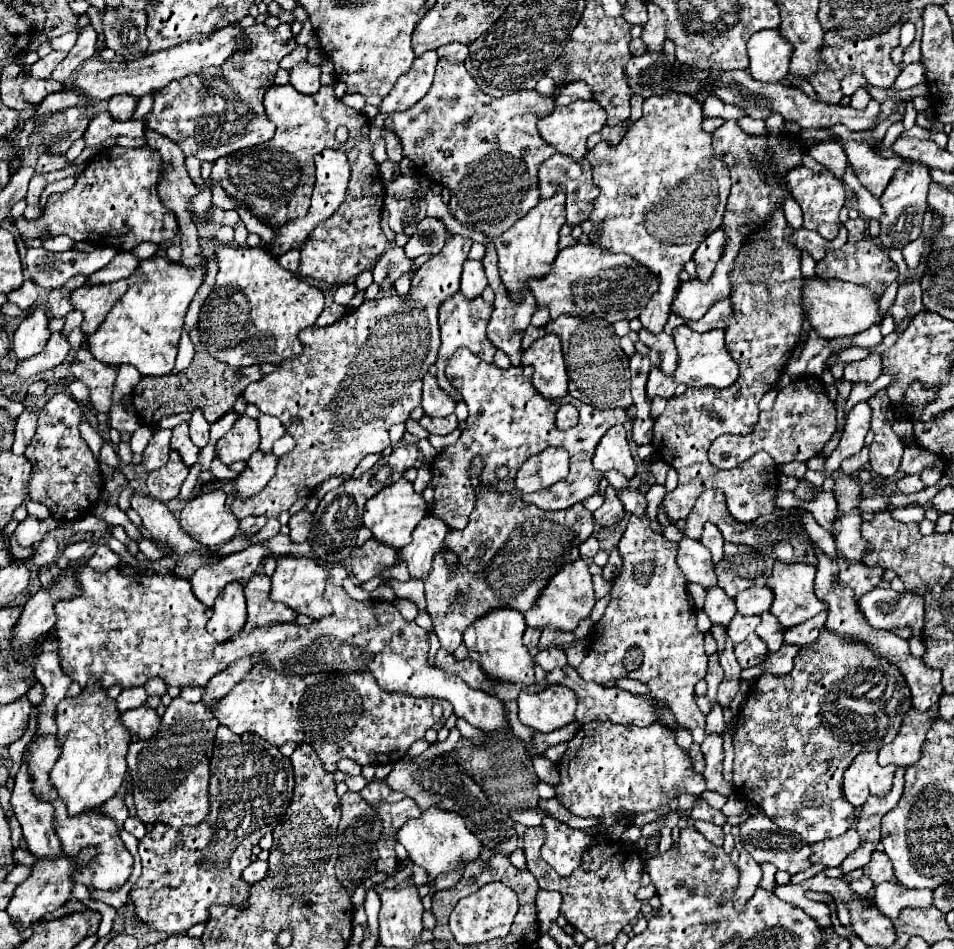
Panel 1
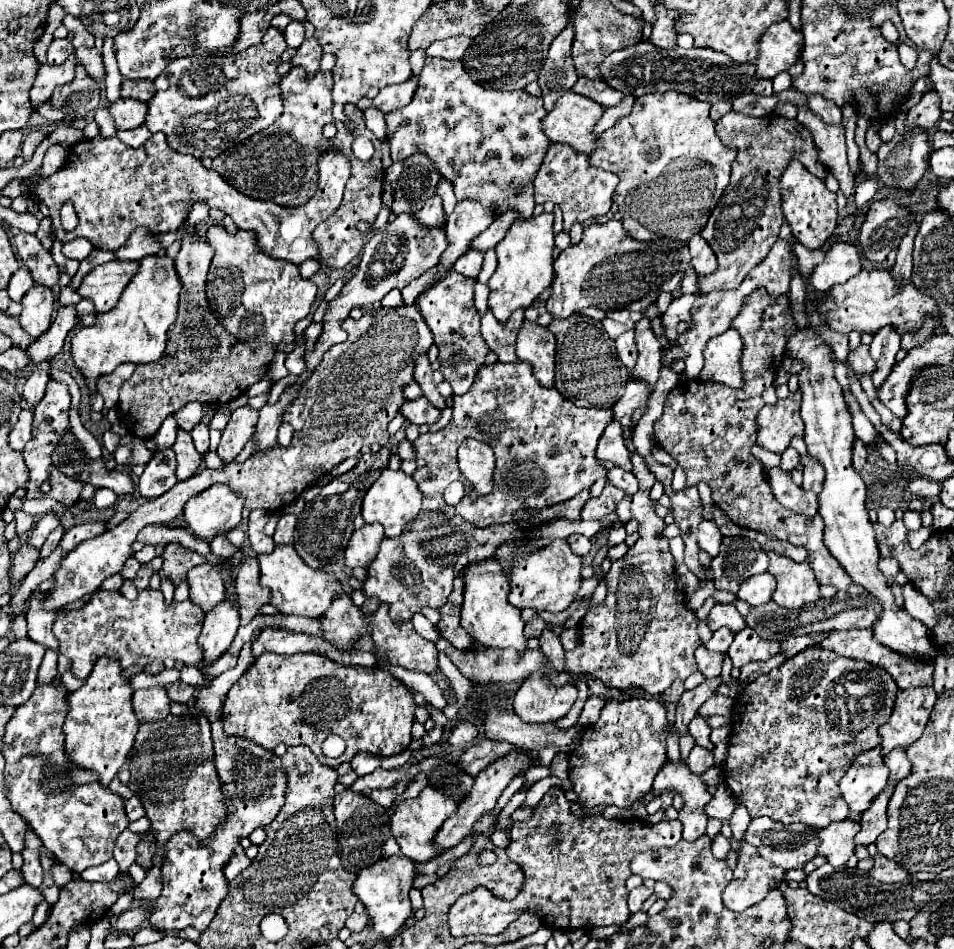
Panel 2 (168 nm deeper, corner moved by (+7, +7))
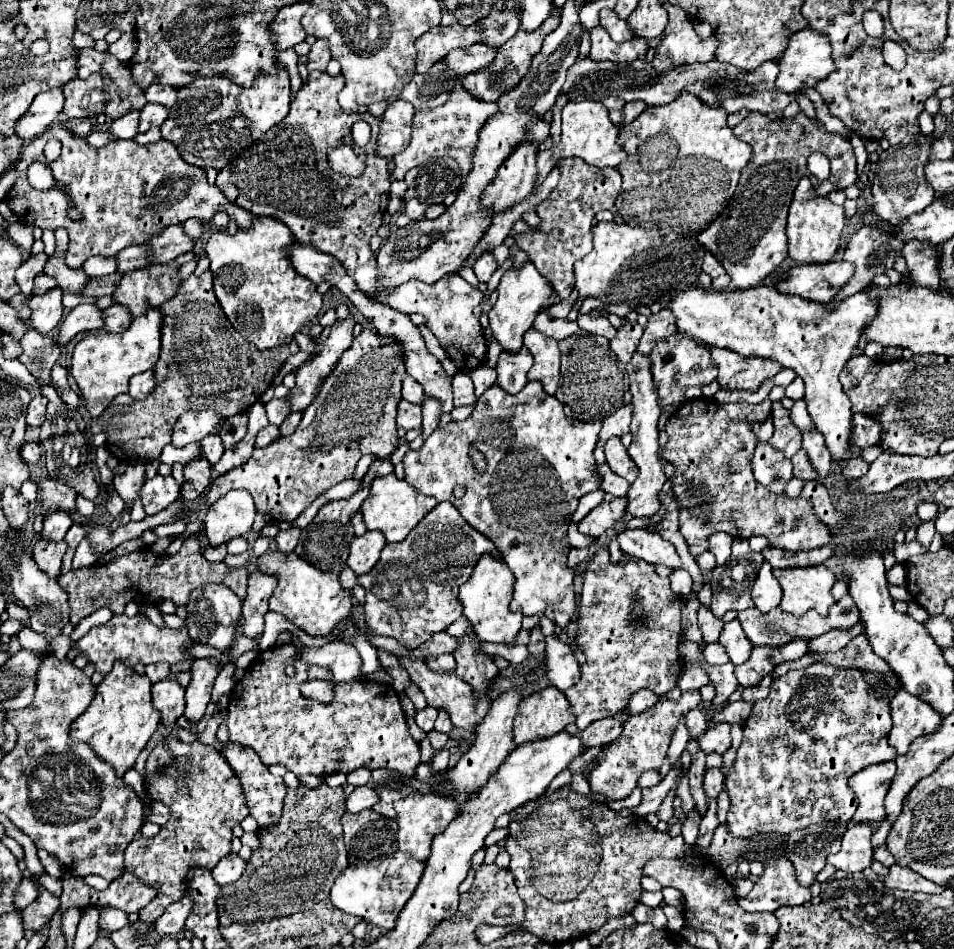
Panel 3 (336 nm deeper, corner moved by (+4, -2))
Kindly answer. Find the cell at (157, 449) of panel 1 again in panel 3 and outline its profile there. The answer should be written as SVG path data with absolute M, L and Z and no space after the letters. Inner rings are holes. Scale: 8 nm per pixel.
M187 411L179 417L173 429L173 445L185 447L189 443L197 443L203 437L217 431L217 427L223 423L223 415L215 411Z

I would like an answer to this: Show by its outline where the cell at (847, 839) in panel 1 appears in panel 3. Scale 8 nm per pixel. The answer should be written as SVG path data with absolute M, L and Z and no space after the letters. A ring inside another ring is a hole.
M851 825L843 835L843 847L839 853L829 855L827 863L835 865L845 873L855 873L871 867L873 863L873 829L869 825Z

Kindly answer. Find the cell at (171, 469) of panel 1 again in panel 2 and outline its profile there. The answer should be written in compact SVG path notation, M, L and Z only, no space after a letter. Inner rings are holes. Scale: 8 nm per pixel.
M170 448L158 450L158 452L154 452L152 460L146 464L146 468L138 480L138 492L144 498L158 498L164 492L168 492L176 482L178 482L178 478L176 478L174 452Z

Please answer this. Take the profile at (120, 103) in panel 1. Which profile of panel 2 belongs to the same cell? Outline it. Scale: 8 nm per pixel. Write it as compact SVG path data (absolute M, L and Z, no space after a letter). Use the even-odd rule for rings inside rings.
M124 80L120 88L122 98L134 98L140 102L148 102L154 94L154 86L150 80Z

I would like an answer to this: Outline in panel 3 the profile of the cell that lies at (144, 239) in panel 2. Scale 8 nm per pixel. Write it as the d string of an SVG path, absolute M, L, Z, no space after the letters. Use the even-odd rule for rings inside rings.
M171 225L163 233L153 235L147 241L147 247L153 251L153 261L155 263L171 263L177 255L193 251L197 239L191 239L185 231L183 225Z

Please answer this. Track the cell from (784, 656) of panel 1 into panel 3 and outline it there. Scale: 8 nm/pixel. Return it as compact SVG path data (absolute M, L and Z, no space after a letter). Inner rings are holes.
M857 623L855 627L851 627L851 631L829 631L821 637L815 639L815 643L811 643L811 651L819 651L819 653L835 653L839 649L843 649L851 639L855 639L857 635L863 633L863 623Z

